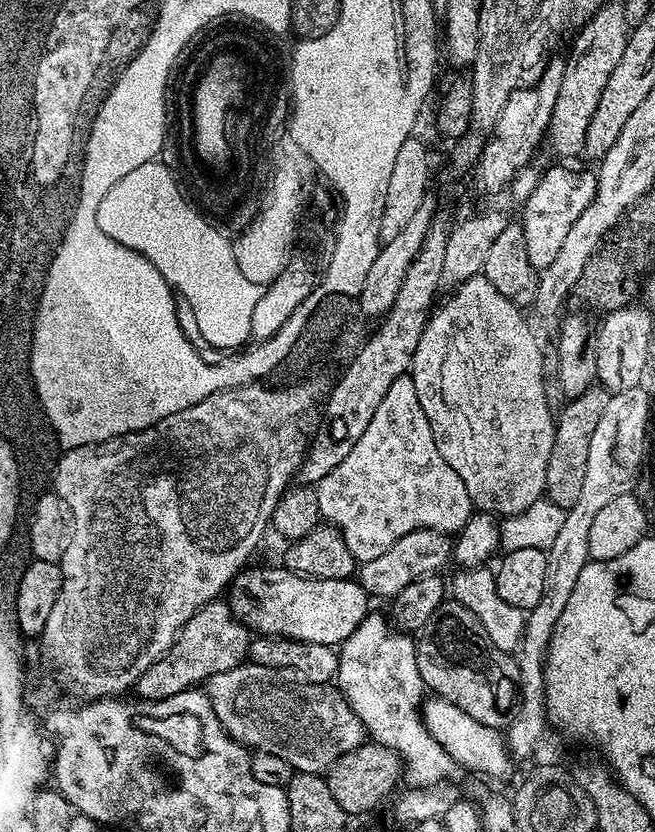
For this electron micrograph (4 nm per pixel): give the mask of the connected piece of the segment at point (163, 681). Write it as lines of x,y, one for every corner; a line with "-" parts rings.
213,602
199,608
186,622
171,648
164,657
154,662
139,678
136,679
134,692
144,702
165,700
187,692
196,683
207,681
208,677
234,670
239,664
245,663
250,643
249,629
245,628
232,614
232,609
224,602

